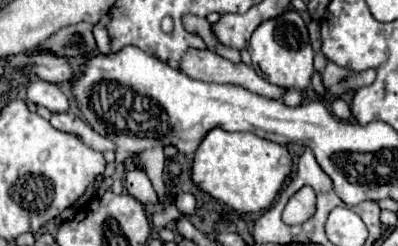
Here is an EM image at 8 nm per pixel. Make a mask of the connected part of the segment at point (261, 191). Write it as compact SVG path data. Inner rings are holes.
M220 127L204 137L194 153L192 165L192 181L198 189L240 213L260 213L268 209L290 173L292 157L284 145L266 141L254 133L230 133Z

